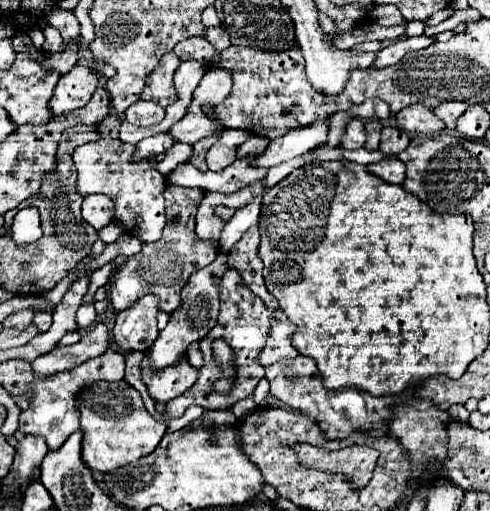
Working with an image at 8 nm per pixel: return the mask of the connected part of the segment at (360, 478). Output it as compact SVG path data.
M299 443L297 447L299 461L305 467L317 467L329 473L343 473L347 481L355 487L365 487L371 479L375 461L379 457L377 449L371 447L347 447L339 451L327 451L321 447L313 447L309 443Z

